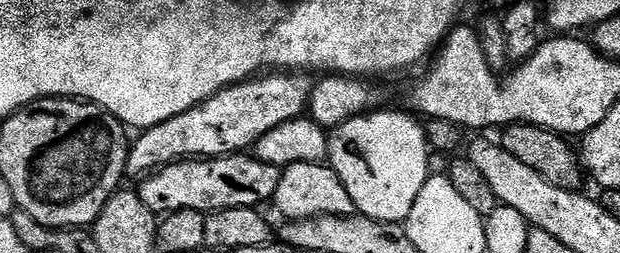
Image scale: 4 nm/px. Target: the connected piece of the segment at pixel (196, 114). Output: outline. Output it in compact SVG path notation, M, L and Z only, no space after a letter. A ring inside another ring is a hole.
M263 73L221 89L193 109L169 117L169 121L161 121L161 125L146 128L140 134L143 136L130 144L127 175L147 177L156 169L170 167L188 157L217 159L250 152L269 129L277 129L277 125L285 125L285 121L304 118L312 86L312 76L307 73Z

